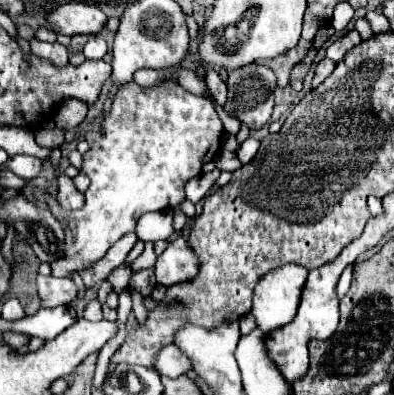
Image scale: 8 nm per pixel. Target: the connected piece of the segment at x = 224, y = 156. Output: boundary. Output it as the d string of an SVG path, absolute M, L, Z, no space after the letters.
M221 150L214 159L216 167L221 171L234 172L242 167L236 153Z

